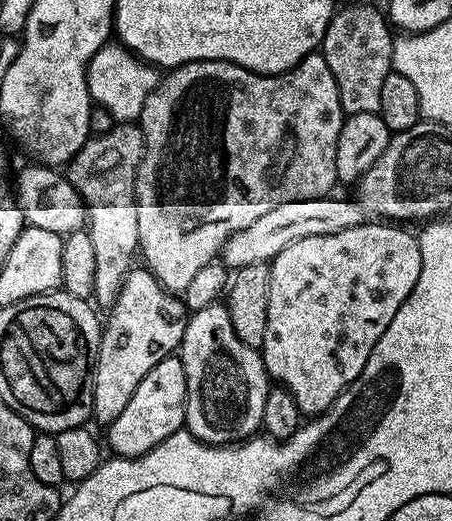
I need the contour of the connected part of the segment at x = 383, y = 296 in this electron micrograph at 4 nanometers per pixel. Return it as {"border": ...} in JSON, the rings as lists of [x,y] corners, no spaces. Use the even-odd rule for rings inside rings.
{"border":[[[365,223],[334,234],[311,235],[310,238],[298,239],[297,242],[291,243],[290,247],[286,247],[268,265],[270,303],[266,307],[266,339],[262,346],[264,370],[275,384],[282,385],[290,391],[294,403],[298,403],[301,414],[319,415],[326,412],[338,399],[338,395],[342,395],[342,391],[346,391],[346,387],[350,387],[350,383],[354,383],[354,379],[358,379],[358,375],[362,375],[362,367],[366,367],[366,359],[370,359],[370,351],[374,351],[378,339],[382,339],[386,327],[390,327],[394,315],[398,315],[398,307],[402,307],[402,303],[406,303],[410,291],[414,291],[414,283],[418,283],[418,275],[422,271],[422,251],[417,234],[415,232],[407,233],[404,230],[407,228],[396,223],[374,224],[378,225]]]}

